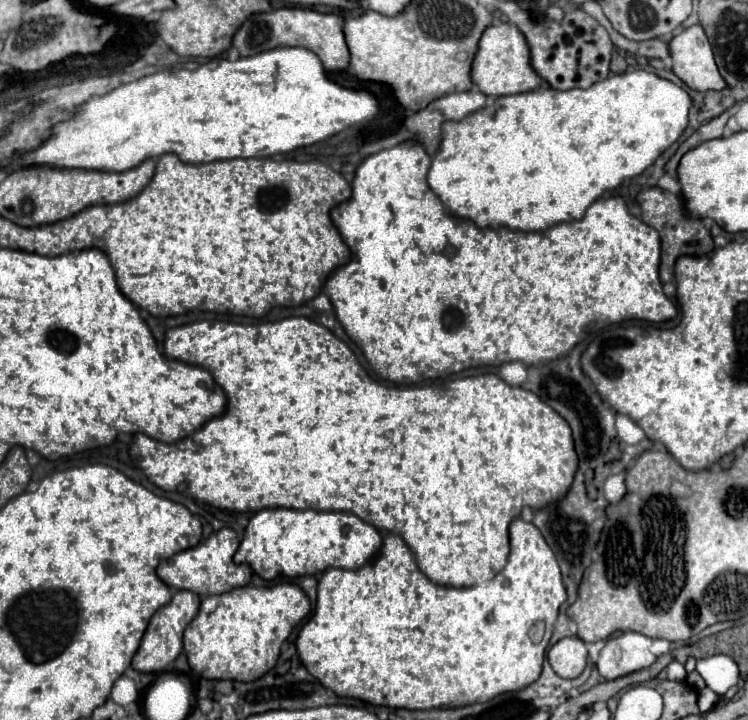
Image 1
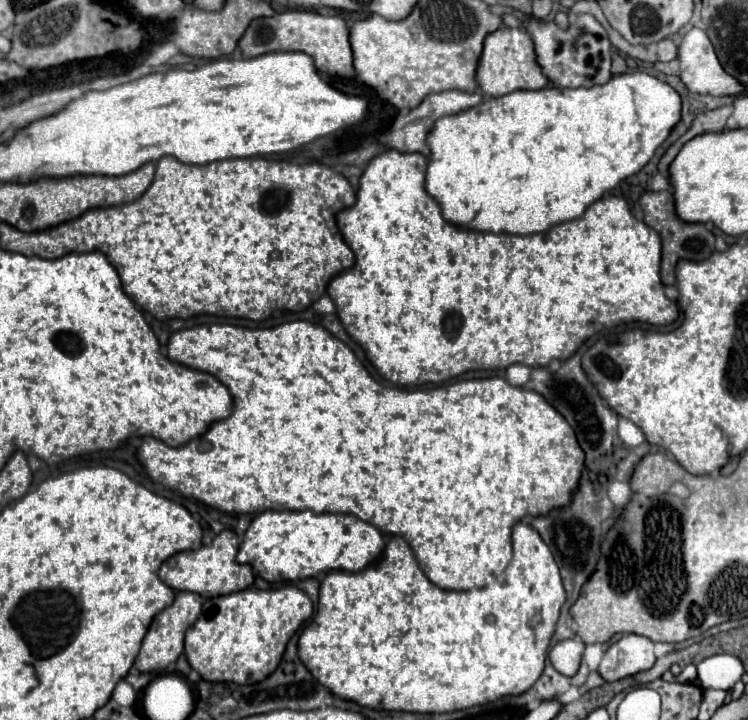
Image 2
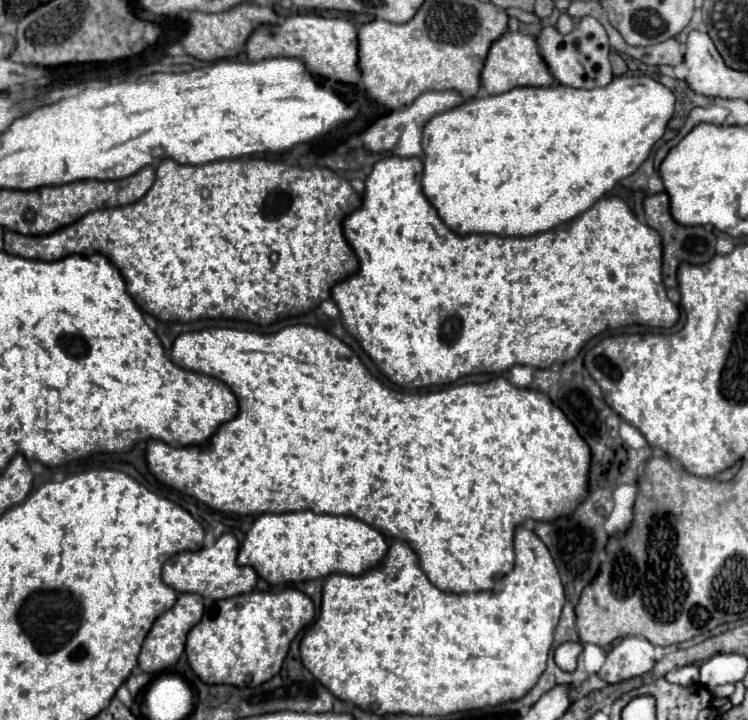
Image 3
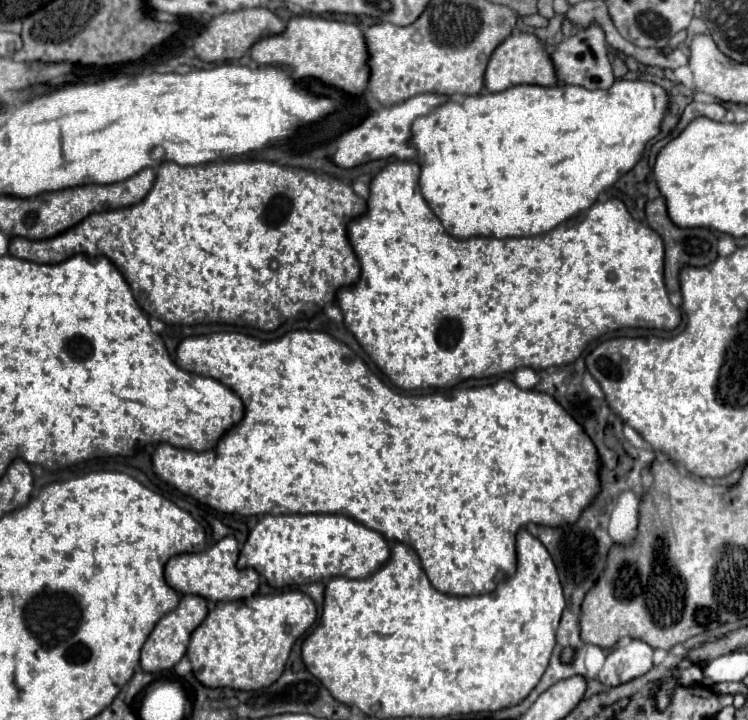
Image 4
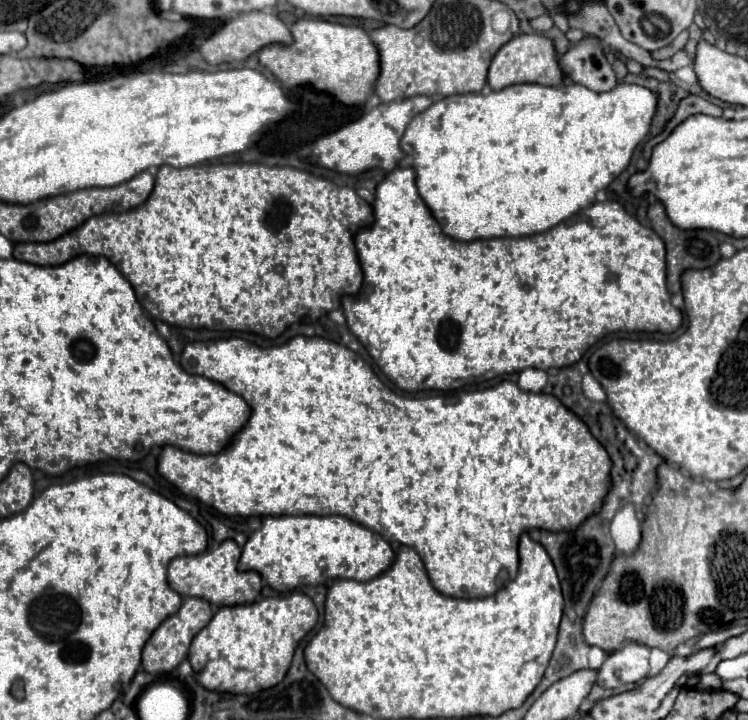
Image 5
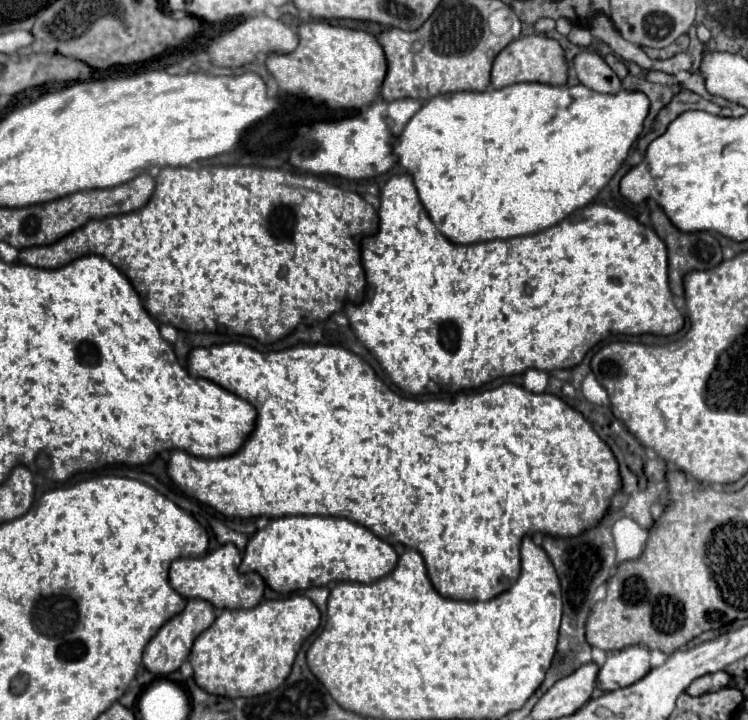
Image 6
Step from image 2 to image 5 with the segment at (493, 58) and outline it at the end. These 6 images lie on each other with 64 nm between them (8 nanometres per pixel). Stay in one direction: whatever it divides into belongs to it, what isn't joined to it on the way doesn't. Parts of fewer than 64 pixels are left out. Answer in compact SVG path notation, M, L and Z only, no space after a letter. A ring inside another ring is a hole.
M516 34L508 44L504 44L494 56L488 70L488 86L492 90L500 90L512 84L536 82L544 86L560 86L564 80L564 70L558 62L558 54L554 42L540 34Z

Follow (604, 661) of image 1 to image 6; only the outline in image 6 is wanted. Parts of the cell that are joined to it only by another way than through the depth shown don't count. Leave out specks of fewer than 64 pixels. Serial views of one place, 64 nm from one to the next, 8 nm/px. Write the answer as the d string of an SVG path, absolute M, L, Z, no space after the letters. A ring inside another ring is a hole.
M628 646L618 652L610 652L606 664L598 672L596 686L602 692L630 686L650 672L650 648Z

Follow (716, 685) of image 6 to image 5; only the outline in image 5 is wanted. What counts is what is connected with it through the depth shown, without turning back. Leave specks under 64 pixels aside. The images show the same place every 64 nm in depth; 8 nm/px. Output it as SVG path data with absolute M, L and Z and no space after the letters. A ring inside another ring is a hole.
M704 674L696 686L696 690L702 690L702 692L712 692L712 690L720 690L720 688L722 688L722 680L716 674Z

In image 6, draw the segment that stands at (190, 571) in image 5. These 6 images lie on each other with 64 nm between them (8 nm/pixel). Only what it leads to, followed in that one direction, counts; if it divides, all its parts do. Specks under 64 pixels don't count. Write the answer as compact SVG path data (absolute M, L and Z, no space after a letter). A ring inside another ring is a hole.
M224 544L218 550L204 554L200 558L178 558L170 566L170 586L184 598L200 598L216 606L218 610L224 608L254 608L260 604L264 596L264 580L260 574L240 574L240 552L234 544Z

